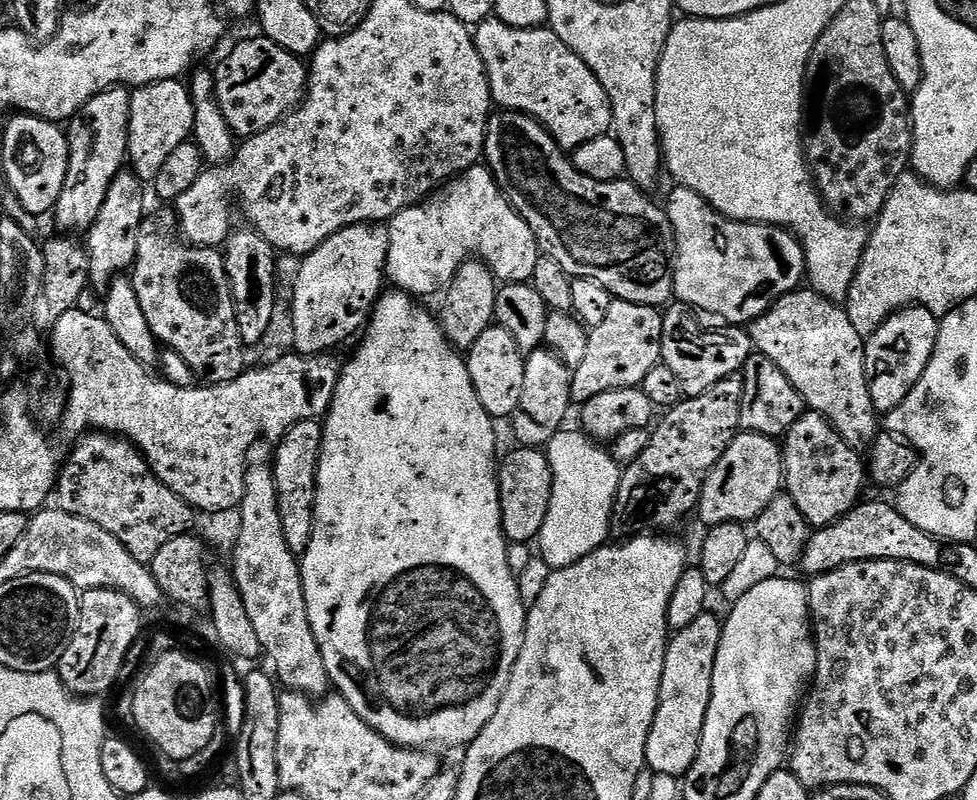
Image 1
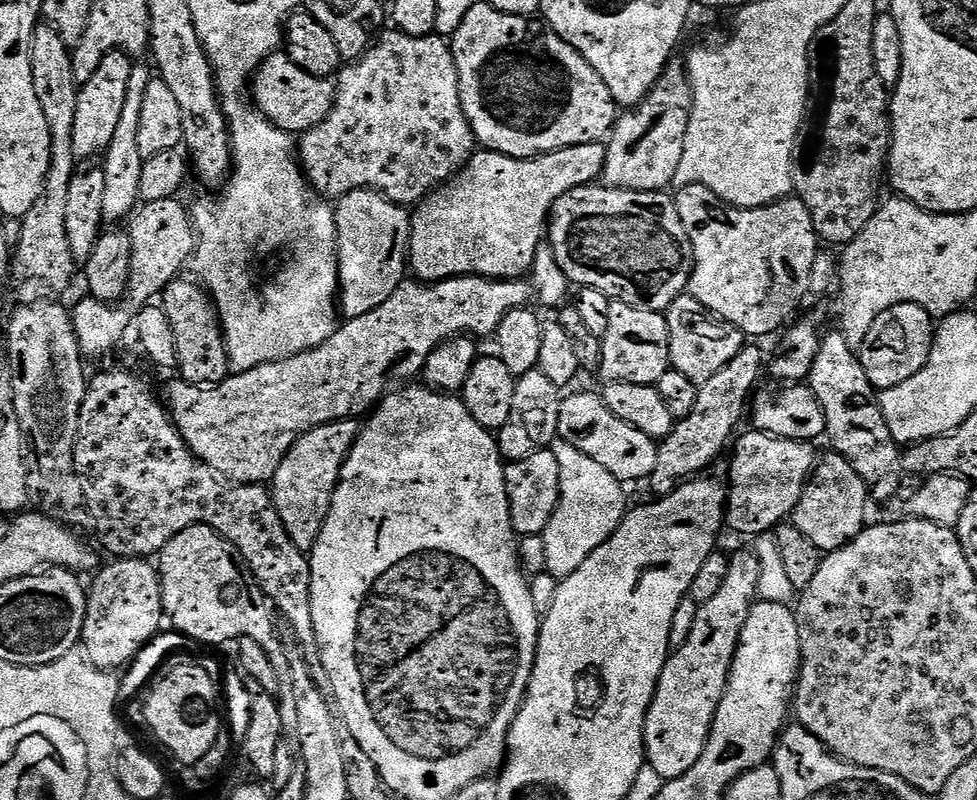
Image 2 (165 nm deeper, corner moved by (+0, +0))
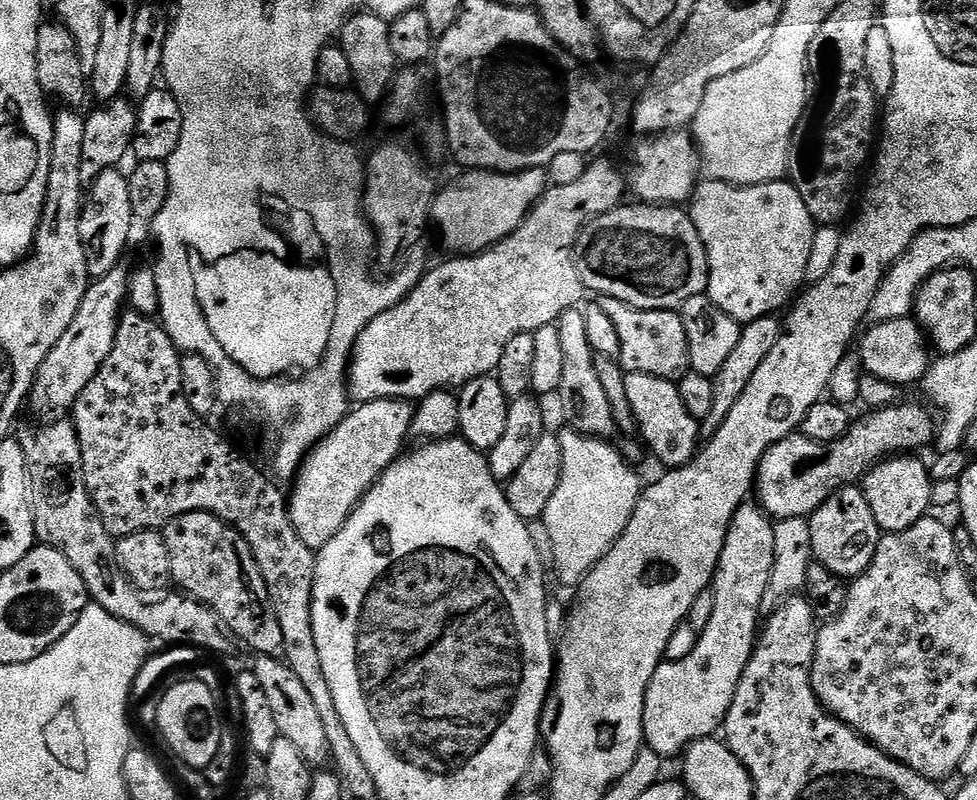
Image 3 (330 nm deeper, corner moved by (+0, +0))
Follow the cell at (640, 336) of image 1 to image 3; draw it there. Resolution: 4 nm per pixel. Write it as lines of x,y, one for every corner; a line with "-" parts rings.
599,297
598,303
610,322
618,330
619,362
625,373
654,374
658,378
675,381
688,368
688,347
686,346
686,326
682,326
679,311
638,310
618,298

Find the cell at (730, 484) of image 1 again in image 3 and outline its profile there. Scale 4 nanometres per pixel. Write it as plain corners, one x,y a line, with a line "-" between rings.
897,402
888,408
869,411
864,414
868,416
862,417
857,424
855,421
849,427
848,434
838,438
833,444
820,444
803,434
793,434
782,438
782,442
778,442
774,446
770,446
770,450
766,450
766,454
758,466
754,485
755,499
773,521
811,516
814,510
818,510
818,506
822,506
822,502
826,502
826,498
830,498
830,494
834,494
840,488
846,488
863,481
864,477
881,460
901,454
916,454
919,453
919,448
933,443
937,425
934,420
932,424
931,414
933,415
933,413
923,403
921,404

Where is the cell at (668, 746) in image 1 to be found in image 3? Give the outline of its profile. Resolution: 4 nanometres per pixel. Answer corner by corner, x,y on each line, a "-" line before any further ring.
745,502
734,514
728,527
726,542
718,558
715,577
710,585
714,594
714,615
706,630
699,634
698,642
690,654
681,660
664,660
650,678
644,703
644,742
659,756
679,757
690,745
699,740
715,737
721,731
730,702
734,702
734,690
752,657
752,649
758,639
758,625
762,620
760,603
766,586
770,586
770,574
774,570
774,523
767,512
756,502

